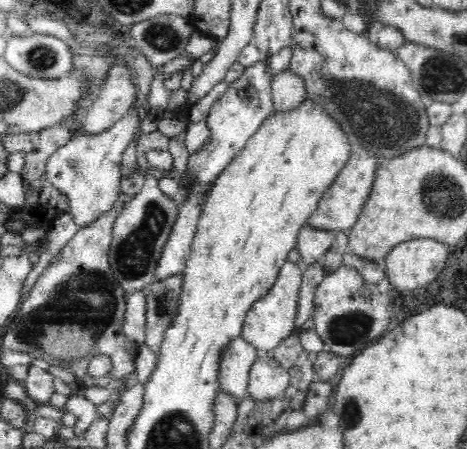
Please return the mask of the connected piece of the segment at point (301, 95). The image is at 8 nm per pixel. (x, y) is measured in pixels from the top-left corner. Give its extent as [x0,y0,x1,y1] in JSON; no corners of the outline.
[272,65,306,111]

